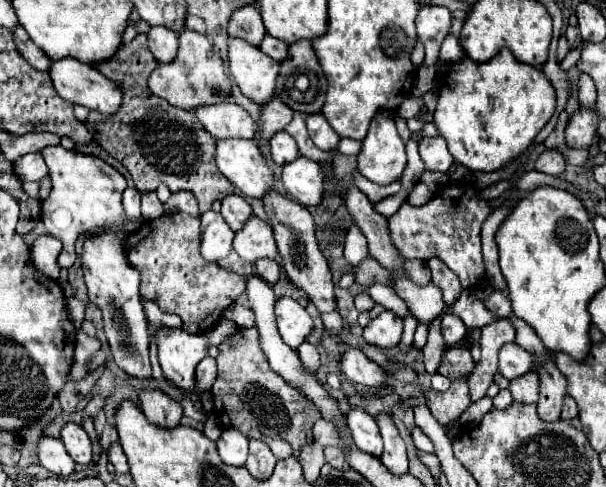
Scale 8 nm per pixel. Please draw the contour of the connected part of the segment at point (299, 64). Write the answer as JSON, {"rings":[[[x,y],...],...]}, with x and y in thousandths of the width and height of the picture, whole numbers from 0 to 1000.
{"rings":[[[492,82],[475,94],[472,123],[462,127],[462,148],[455,160],[455,201],[462,201],[475,222],[495,234],[518,234],[528,230],[528,218],[535,214],[535,185],[538,185],[538,160],[528,144],[528,131],[521,127],[521,111],[515,103],[512,82]]]}

